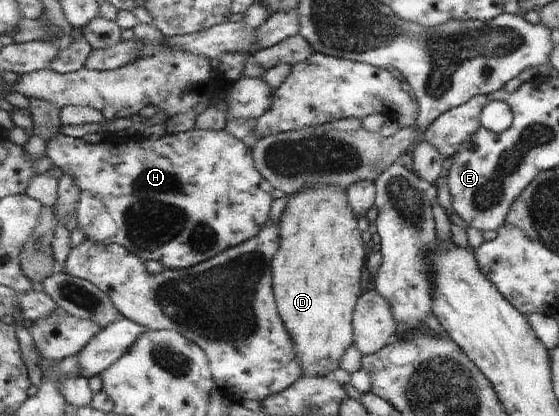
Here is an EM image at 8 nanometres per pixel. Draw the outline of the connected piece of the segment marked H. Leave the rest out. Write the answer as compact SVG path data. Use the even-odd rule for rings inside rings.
M191 129L184 133L165 134L159 138L127 139L125 142L105 142L104 140L96 144L88 144L85 140L67 137L59 133L52 138L46 149L46 155L54 165L64 170L65 175L74 176L81 187L80 201L77 208L77 226L83 228L86 235L92 241L99 244L119 243L135 253L141 260L157 260L163 266L163 270L174 271L188 269L213 257L219 256L231 247L239 246L256 236L263 230L269 222L269 216L273 212L273 192L274 186L261 174L256 167L254 147L245 146L243 142L234 138L225 130L208 131Z

